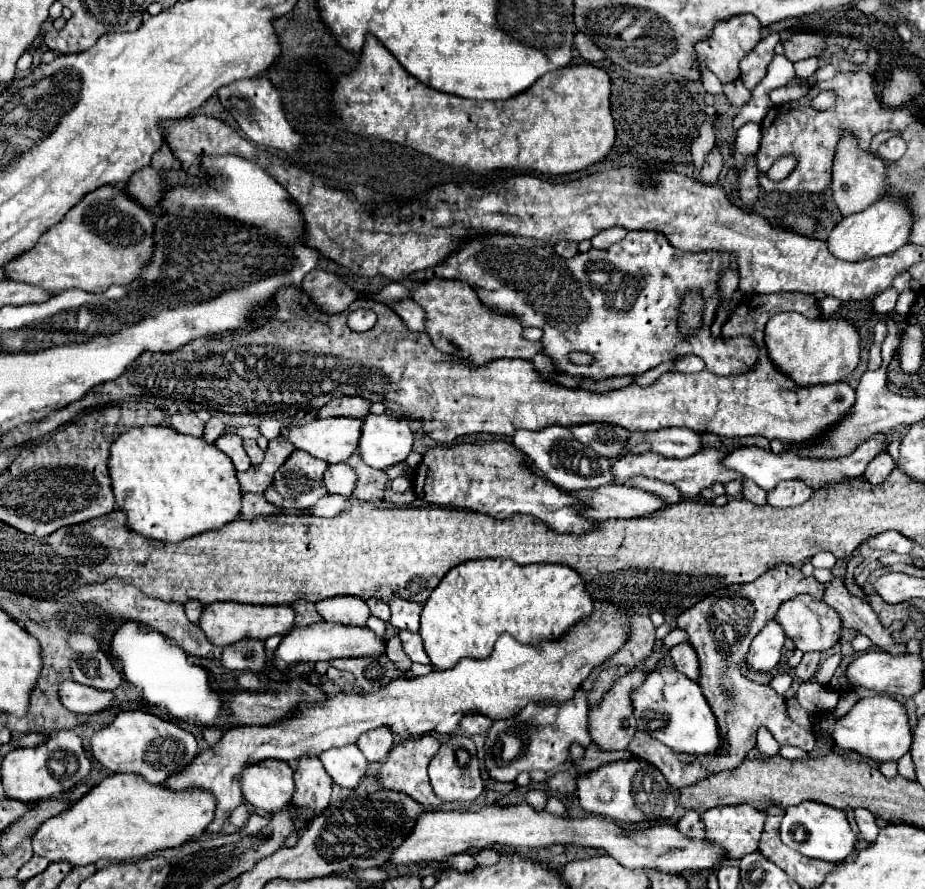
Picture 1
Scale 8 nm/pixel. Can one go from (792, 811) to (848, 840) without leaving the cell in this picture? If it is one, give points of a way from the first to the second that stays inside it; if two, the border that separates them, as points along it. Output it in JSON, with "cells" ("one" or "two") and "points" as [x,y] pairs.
{"cells":"one","points":[[802,816]]}

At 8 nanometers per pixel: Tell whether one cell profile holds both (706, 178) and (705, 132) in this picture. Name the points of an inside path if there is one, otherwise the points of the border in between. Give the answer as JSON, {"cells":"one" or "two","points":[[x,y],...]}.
{"cells":"two","points":[[700,171],[704,159],[706,158],[706,155],[712,150],[712,147],[714,146],[714,143],[716,141]]}

